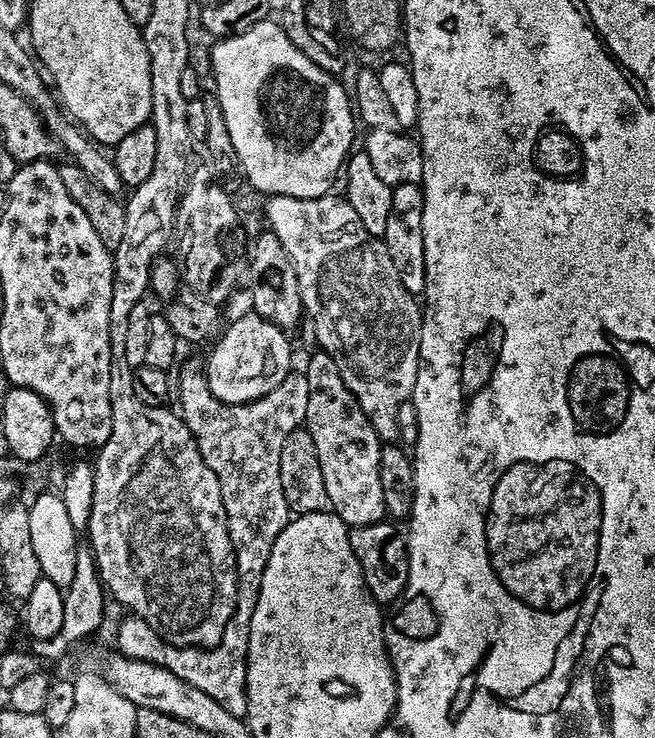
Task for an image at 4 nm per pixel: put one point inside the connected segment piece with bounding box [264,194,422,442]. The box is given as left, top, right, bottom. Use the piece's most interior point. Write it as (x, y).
(362, 316)

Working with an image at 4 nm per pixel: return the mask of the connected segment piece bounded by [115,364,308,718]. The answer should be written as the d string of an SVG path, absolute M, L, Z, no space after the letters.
M188 364L180 372L180 384L178 380L178 396L180 392L180 408L178 407L178 415L184 421L184 425L190 430L190 434L196 439L198 450L202 454L202 458L206 462L206 466L210 466L210 470L214 470L214 474L218 478L218 486L222 486L222 502L226 506L226 518L228 519L228 529L230 530L230 542L232 548L236 552L236 609L230 618L230 622L226 622L226 630L222 634L222 638L218 642L218 646L213 648L176 648L173 644L168 644L158 635L156 631L148 625L141 616L135 614L125 615L121 628L118 630L118 638L115 647L118 652L130 659L145 660L146 663L154 663L166 670L170 670L172 674L176 674L178 678L184 679L190 686L197 687L198 690L205 691L206 694L214 698L220 706L224 706L232 715L244 718L248 715L248 691L246 690L246 670L248 669L248 639L250 638L250 618L254 618L254 606L258 602L258 594L260 593L260 583L262 582L262 574L266 570L266 562L270 562L270 550L274 550L274 542L278 538L278 534L282 534L282 530L289 522L290 513L286 506L286 496L282 494L282 478L280 477L280 459L282 458L282 442L286 442L286 434L290 434L296 428L301 427L304 423L304 415L306 414L306 402L308 401L308 378L305 373L298 373L293 370L288 373L283 382L270 394L264 395L260 399L256 399L249 404L224 404L218 398L214 398L214 394L208 385L208 378L203 367L195 368L194 365Z

